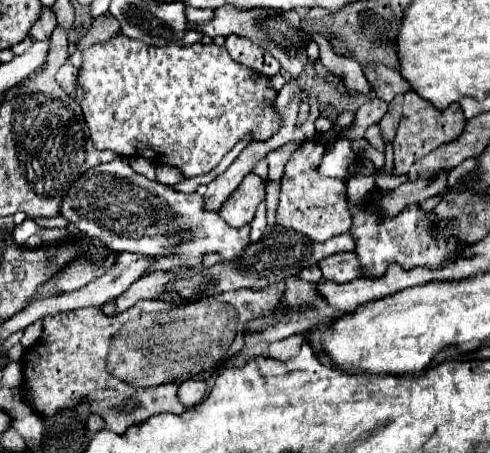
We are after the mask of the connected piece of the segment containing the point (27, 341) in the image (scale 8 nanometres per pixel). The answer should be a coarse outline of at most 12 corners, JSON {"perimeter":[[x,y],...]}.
{"perimeter":[[43,322],[23,330],[21,346],[31,344],[41,336]]}

